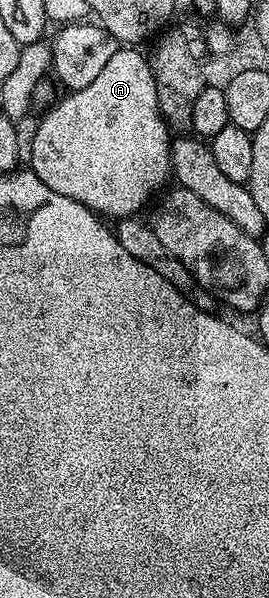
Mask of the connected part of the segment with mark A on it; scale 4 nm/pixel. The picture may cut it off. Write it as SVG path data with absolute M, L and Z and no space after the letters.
M118 48L103 72L99 72L87 88L66 93L66 98L58 97L42 116L33 134L33 143L27 146L28 165L51 192L59 192L59 196L67 196L94 214L112 220L140 215L153 193L165 181L170 181L173 169L169 155L171 130L160 112L150 59L137 50L140 49Z

